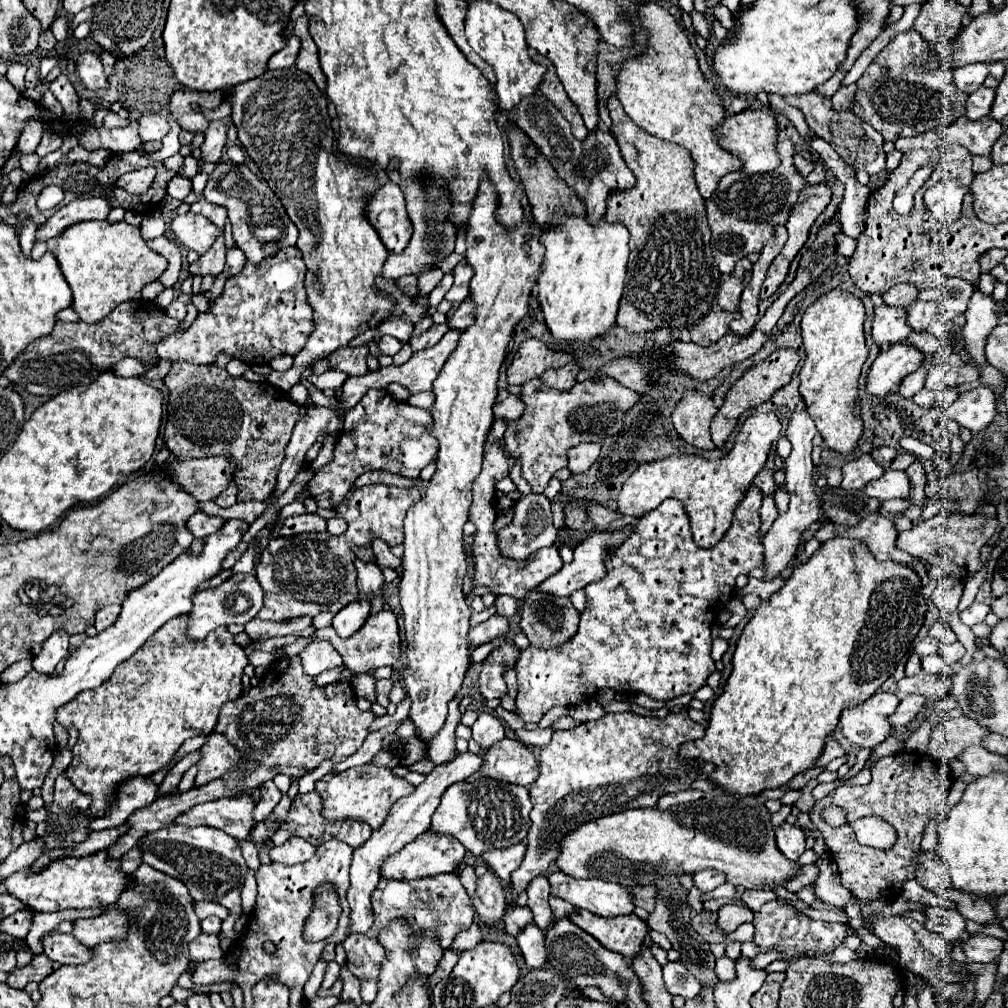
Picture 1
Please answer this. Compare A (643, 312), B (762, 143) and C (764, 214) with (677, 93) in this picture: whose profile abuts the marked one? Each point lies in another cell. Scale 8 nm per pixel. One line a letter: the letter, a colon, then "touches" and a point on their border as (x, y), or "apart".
A: touches (667, 141)
B: touches (724, 147)
C: touches (719, 182)

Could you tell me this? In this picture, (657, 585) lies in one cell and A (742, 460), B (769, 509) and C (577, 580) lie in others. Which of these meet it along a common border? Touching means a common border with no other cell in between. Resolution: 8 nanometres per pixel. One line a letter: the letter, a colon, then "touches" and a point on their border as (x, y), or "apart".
A: touches (689, 522)
B: touches (760, 519)
C: touches (607, 556)

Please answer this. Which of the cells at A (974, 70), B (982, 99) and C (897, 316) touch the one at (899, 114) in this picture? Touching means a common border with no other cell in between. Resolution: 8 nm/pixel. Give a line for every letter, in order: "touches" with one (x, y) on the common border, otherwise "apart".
A: touches (955, 84)
B: touches (964, 104)
C: apart

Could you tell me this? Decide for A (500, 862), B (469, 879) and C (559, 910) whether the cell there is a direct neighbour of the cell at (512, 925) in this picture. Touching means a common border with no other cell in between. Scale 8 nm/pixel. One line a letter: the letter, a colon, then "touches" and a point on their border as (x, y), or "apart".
A: apart
B: apart
C: apart

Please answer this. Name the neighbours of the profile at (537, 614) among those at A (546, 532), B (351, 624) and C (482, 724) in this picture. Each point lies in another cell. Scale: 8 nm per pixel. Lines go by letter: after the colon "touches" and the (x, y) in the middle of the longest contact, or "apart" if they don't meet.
A: apart
B: apart
C: apart

